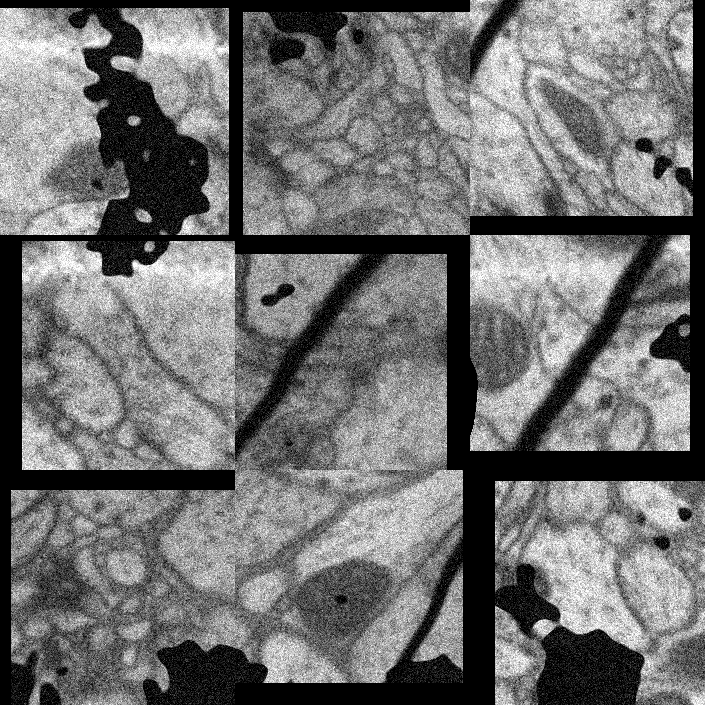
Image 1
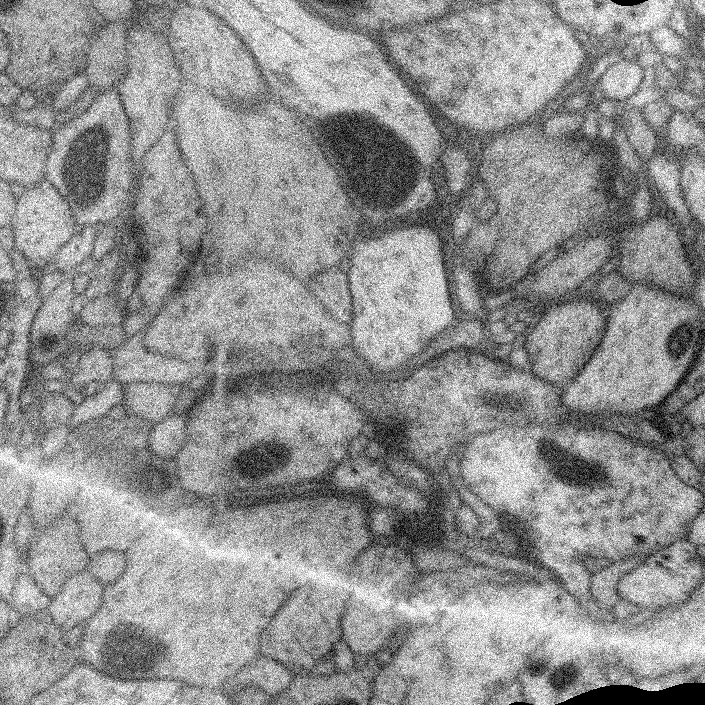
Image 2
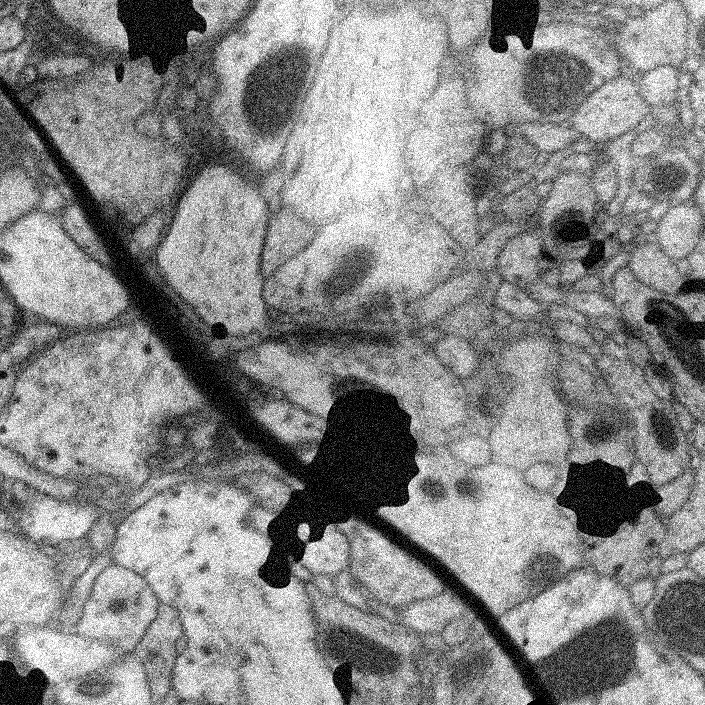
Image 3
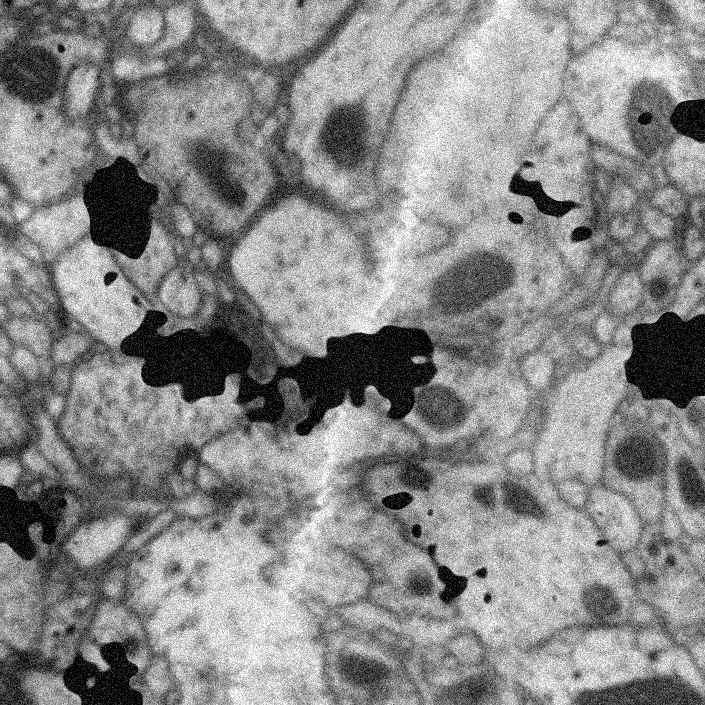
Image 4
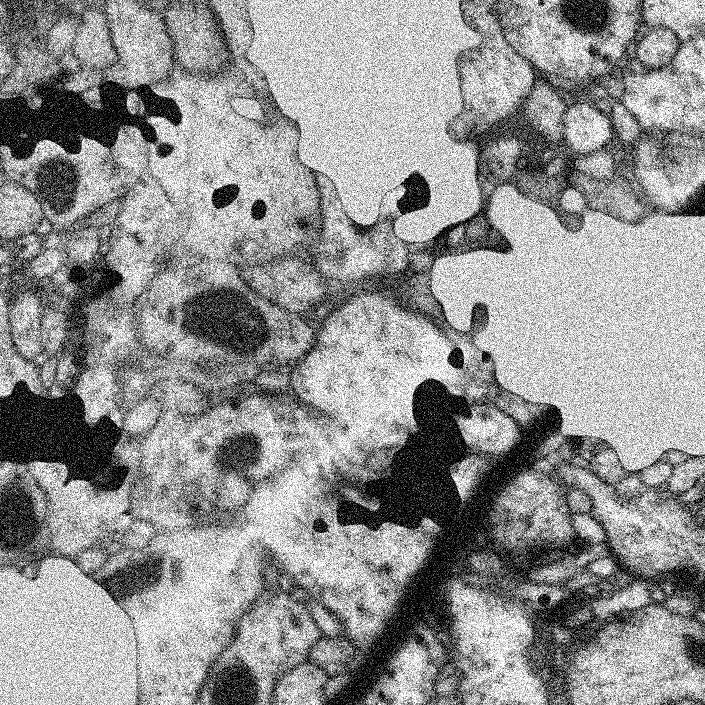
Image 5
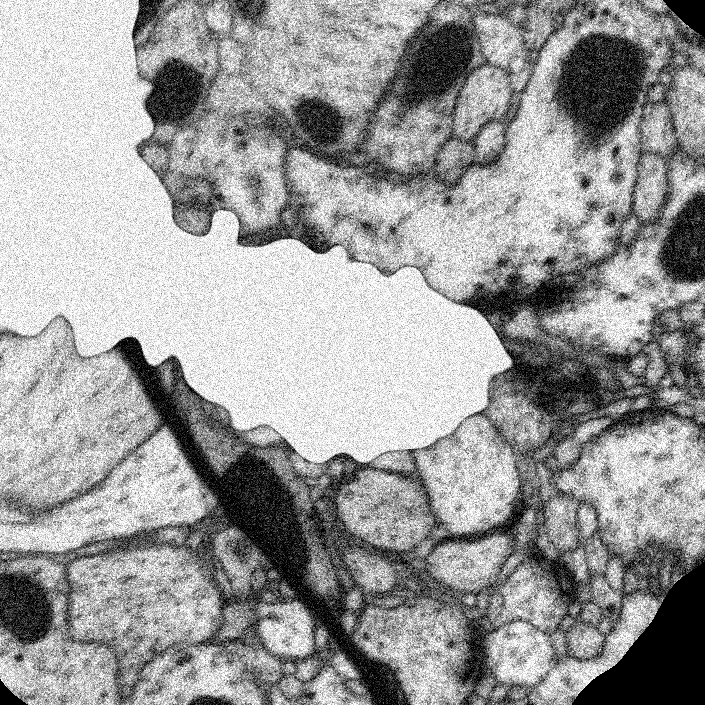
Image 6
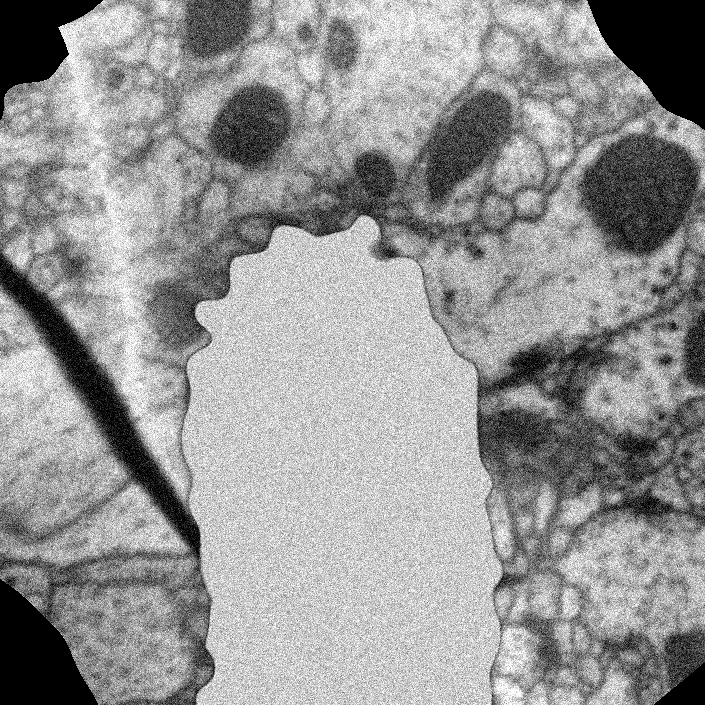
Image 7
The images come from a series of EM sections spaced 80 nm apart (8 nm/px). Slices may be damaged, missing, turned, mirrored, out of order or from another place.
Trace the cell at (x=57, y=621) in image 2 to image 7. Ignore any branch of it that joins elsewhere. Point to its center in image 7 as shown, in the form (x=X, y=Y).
(x=295, y=16)

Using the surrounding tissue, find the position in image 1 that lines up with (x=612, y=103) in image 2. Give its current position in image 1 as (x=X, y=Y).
(x=135, y=588)

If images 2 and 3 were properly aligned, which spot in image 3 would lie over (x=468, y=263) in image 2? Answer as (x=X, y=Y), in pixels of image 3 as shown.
(x=155, y=185)

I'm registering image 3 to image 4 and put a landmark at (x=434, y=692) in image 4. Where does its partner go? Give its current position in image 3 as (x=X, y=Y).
(x=430, y=677)

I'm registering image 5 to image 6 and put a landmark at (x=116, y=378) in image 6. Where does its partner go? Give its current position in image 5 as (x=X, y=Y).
(x=247, y=193)

